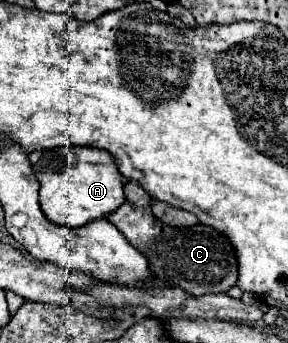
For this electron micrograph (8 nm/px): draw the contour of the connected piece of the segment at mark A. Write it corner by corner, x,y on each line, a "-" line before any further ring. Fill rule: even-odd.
65,146
45,150
41,154
39,164
35,164
33,172
41,186
39,188
41,210
55,224
63,224
69,228
89,224
97,218
105,218
109,212
117,210
125,200
123,198
125,178
117,172
113,158
97,148

